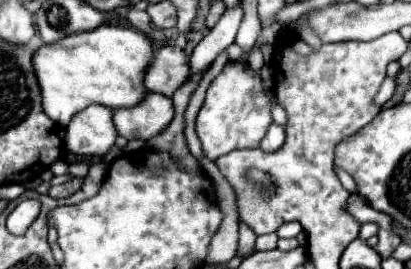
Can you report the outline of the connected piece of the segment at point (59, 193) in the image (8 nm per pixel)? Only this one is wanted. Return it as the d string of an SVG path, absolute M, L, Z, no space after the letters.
M75 178L75 180L71 180L71 182L65 182L65 184L59 184L59 186L51 186L51 188L49 188L49 194L51 194L53 198L65 198L65 196L75 194L81 186L83 186L83 178Z

